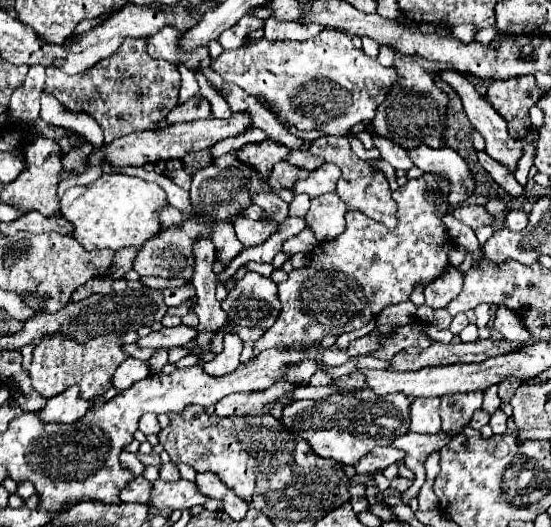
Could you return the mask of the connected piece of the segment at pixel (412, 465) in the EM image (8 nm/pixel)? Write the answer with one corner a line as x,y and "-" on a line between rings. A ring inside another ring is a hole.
439,431
439,433
435,433
435,435
405,433
405,435
401,435
399,439
395,439
393,445
395,445
397,449
403,449
403,451
407,453
405,465
407,465
407,467
415,473
415,477
417,477
417,483
413,485
413,489
409,489
407,493
403,493
403,497
405,497
403,503
407,503
409,497
413,497
413,495
421,489
421,485
425,483
425,469
423,469
423,465
425,465
427,457
429,457
433,451
439,451
439,449
445,445
445,441
447,441
449,437
453,437
455,433
457,433
457,431
453,431
453,433

